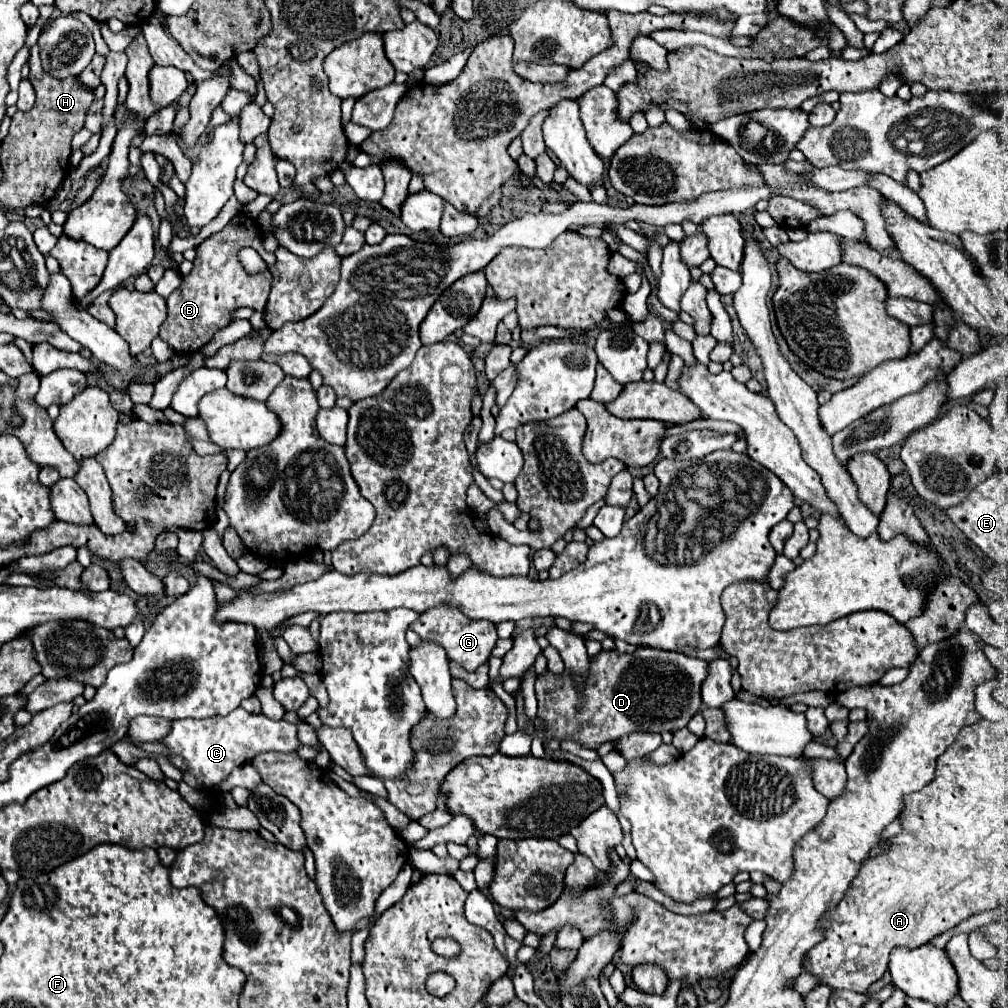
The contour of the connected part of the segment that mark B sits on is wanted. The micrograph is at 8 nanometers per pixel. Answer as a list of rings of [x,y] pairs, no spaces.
[[[238,213],[220,233],[210,235],[196,247],[194,269],[190,275],[182,277],[178,289],[166,299],[168,303],[168,317],[166,323],[160,327],[160,339],[164,339],[176,353],[194,353],[204,343],[212,339],[212,335],[230,323],[230,313],[238,307],[250,307],[254,311],[264,311],[268,295],[270,295],[270,281],[272,275],[268,269],[260,273],[246,273],[238,251],[244,247],[252,247],[260,253],[266,265],[274,265],[274,253],[268,253],[262,247],[262,229],[258,227],[256,219],[248,217],[246,213]]]

